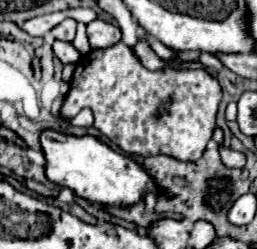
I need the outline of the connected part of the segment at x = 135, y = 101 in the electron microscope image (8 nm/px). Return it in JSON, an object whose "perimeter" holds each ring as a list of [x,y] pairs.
{"perimeter":[[[120,41],[108,49],[90,51],[76,63],[76,69],[70,81],[70,91],[66,93],[64,103],[60,107],[60,117],[70,121],[80,113],[82,107],[90,107],[94,113],[94,127],[102,135],[106,135],[114,145],[118,145],[126,155],[142,155],[142,157],[170,155],[180,161],[196,161],[202,157],[212,137],[220,101],[222,101],[220,83],[206,69],[166,67],[162,71],[148,71],[138,61],[134,51]]]}

